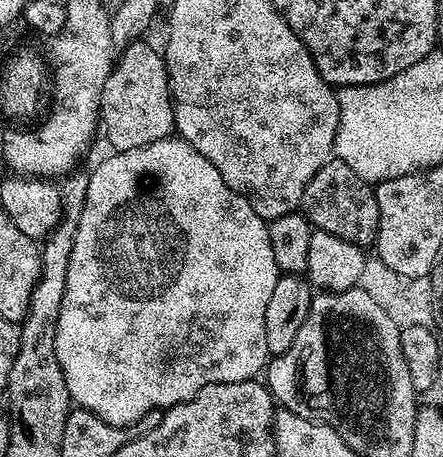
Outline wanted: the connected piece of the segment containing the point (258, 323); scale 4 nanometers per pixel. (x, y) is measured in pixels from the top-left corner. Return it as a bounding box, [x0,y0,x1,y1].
[54,135,280,426]

